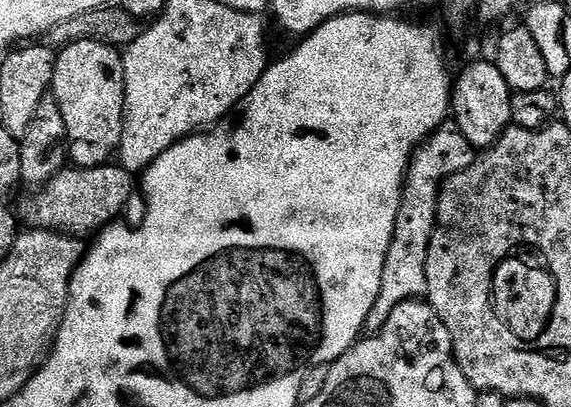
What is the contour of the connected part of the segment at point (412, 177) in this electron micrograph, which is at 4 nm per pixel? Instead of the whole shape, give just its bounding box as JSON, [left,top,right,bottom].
[365,123,478,334]

